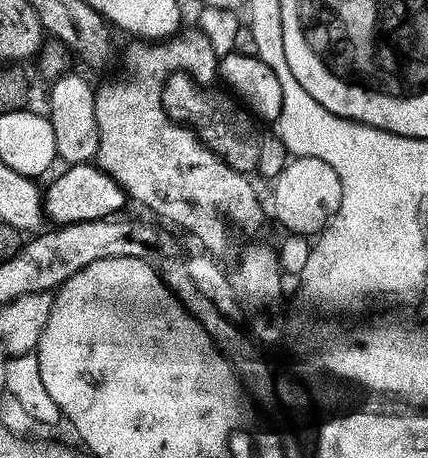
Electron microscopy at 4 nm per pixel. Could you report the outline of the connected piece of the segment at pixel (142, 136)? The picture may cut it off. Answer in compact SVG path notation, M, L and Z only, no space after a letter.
M197 28L183 29L161 40L134 40L122 58L127 78L114 78L94 91L95 120L98 129L98 153L96 165L126 193L127 199L147 206L154 214L159 214L171 227L179 226L187 230L201 249L211 258L233 259L234 238L230 235L230 222L246 234L254 234L262 226L266 214L262 211L262 202L254 191L247 175L233 170L217 158L188 126L173 122L162 107L162 85L170 74L188 74L199 86L210 86L218 78L219 55L214 53L212 44Z

